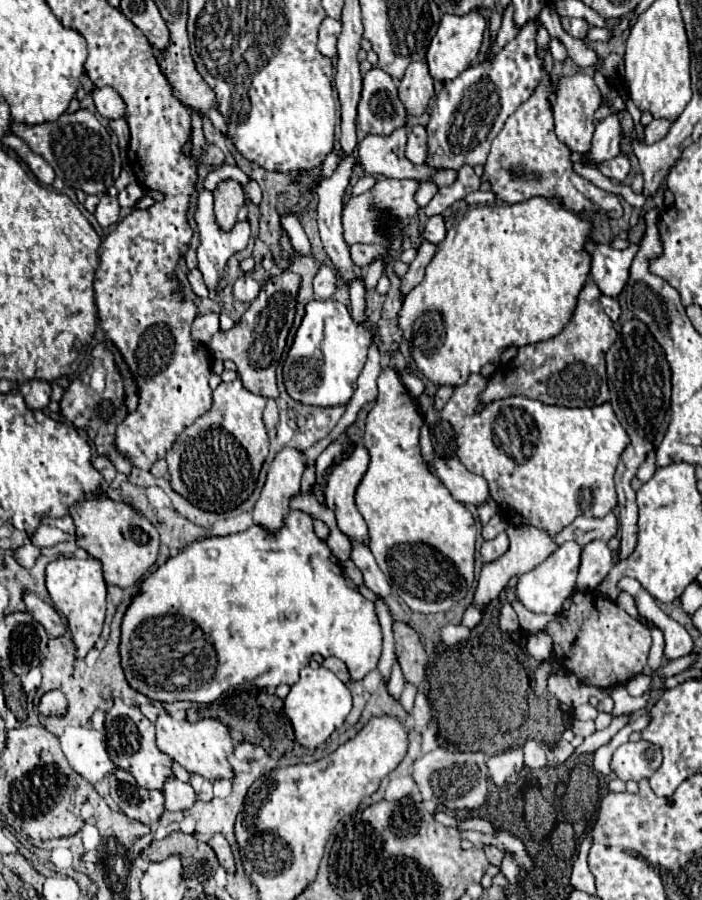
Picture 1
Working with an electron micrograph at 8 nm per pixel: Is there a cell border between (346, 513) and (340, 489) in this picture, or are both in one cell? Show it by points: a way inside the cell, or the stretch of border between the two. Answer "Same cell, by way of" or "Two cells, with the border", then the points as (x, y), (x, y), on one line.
Same cell, by way of (342, 501)

